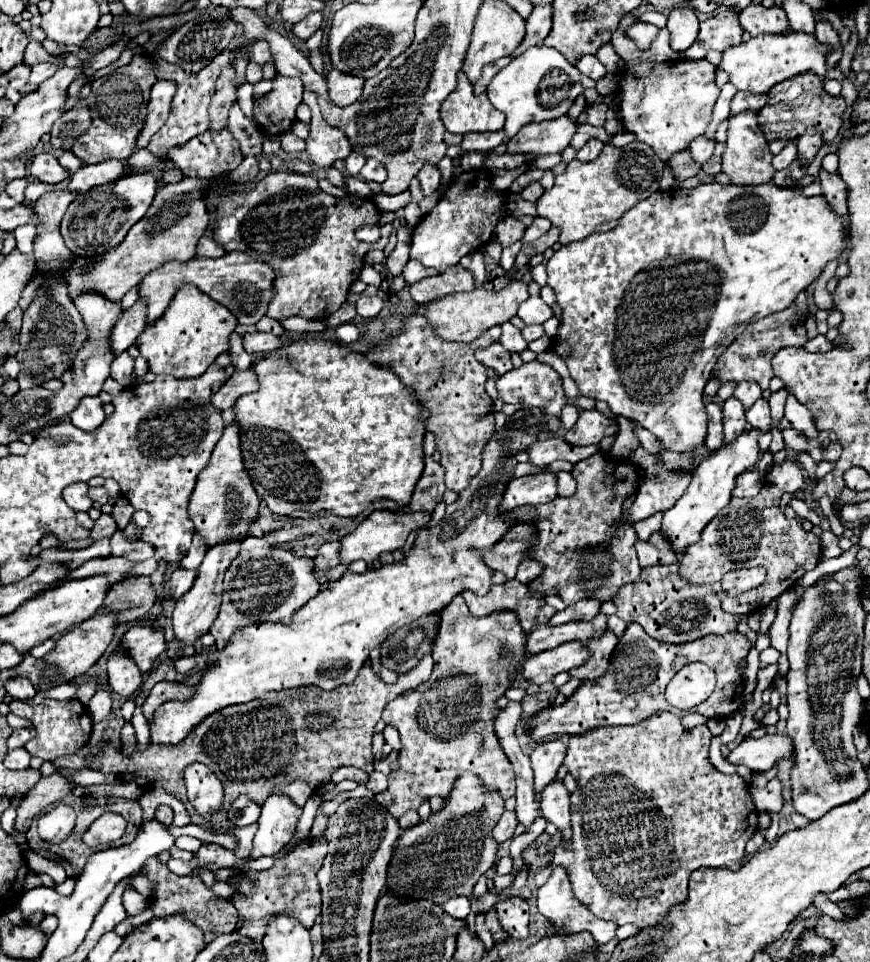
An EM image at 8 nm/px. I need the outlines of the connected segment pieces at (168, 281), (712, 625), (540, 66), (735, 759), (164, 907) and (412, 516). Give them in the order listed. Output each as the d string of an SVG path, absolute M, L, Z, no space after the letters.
M227 252L221 258L193 258L189 262L167 262L161 268L155 268L139 282L139 300L147 302L147 326L153 326L155 320L163 316L173 294L181 286L193 284L203 294L231 310L239 324L255 324L265 316L267 304L273 296L273 278L275 272L271 266L253 260L243 252Z
M677 564L645 568L637 582L625 584L625 588L617 592L613 604L617 608L615 614L621 620L625 620L627 624L637 622L651 638L669 644L693 642L707 634L727 634L737 630L739 626L737 616L725 614L721 610L721 602L711 588L693 586L679 578Z
M543 44L527 48L521 56L513 58L487 86L487 96L491 104L507 116L507 122L503 128L505 138L502 144L489 153L465 152L461 159L461 167L464 171L481 169L488 154L506 153L507 140L513 138L519 132L519 128L523 128L529 122L555 120L555 118L565 116L569 106L575 102L575 98L581 92L583 92L583 86L579 82L579 70L573 64L569 64L561 52Z
M765 734L763 738L745 738L725 756L725 760L731 764L747 766L753 772L765 772L779 758L789 758L791 754L793 742L789 736Z
M151 856L145 866L141 868L141 872L155 884L153 890L153 914L155 918L165 918L167 914L181 914L187 920L193 920L193 924L203 931L206 944L213 941L215 936L225 934L225 932L233 932L237 926L237 910L229 900L221 900L213 894L211 888L207 888L201 878L197 876L177 876L173 874L165 864L161 864L161 860L157 856Z
M375 510L371 512L351 534L343 536L341 542L341 550L339 550L339 560L341 564L351 564L355 560L365 560L367 564L373 564L373 560L377 560L383 552L393 552L393 550L401 550L409 532L413 528L423 526L425 522L429 522L431 514L427 512L389 512L389 510Z

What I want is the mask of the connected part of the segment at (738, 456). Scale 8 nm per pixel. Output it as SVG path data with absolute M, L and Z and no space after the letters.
M751 428L749 432L743 432L741 436L737 436L733 442L723 444L717 450L711 450L711 454L705 456L701 460L701 464L695 468L693 480L691 480L687 492L677 500L677 504L673 508L663 512L663 534L667 534L667 538L671 540L671 546L677 554L681 554L689 544L697 542L705 524L711 518L715 518L717 512L731 500L731 490L735 486L735 478L741 472L755 468L755 464L759 460L759 446L757 446L759 436L761 436L761 432L757 432L757 428Z

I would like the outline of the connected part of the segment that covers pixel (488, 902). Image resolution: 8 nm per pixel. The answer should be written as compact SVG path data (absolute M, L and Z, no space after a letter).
M483 896L481 900L471 900L471 910L473 912L487 912L489 908L493 908L497 902L495 896Z

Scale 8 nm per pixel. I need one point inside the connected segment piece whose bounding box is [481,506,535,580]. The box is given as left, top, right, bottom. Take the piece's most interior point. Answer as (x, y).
(505, 556)

